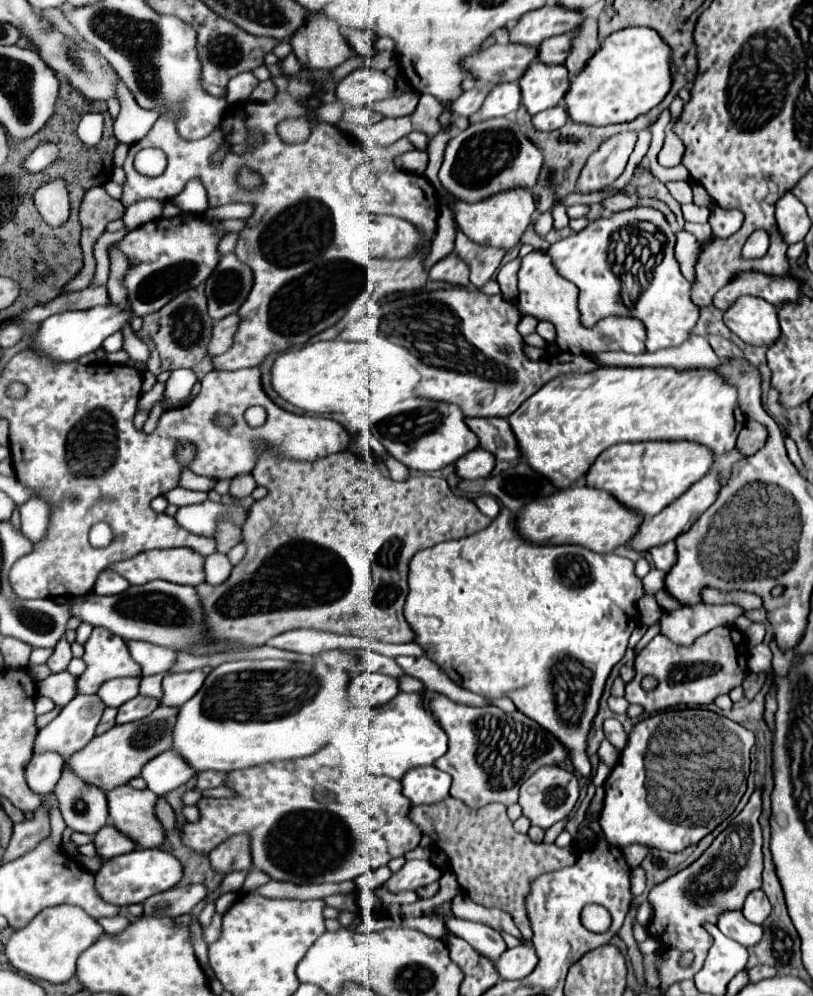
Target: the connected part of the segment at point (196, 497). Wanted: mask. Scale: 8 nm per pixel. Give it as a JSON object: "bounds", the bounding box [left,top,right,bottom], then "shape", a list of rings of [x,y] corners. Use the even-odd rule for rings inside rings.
{"bounds":[164,487,206,507],"shape":[[[176,487],[168,493],[164,493],[164,497],[168,499],[168,503],[174,503],[178,507],[182,505],[190,505],[190,503],[200,503],[206,499],[206,493],[198,493],[198,491],[188,491],[184,487]]]}

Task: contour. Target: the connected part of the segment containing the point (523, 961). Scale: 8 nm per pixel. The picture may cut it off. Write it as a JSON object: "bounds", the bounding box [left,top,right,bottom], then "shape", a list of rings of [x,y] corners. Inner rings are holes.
{"bounds":[494,945,538,979],"shape":[[[520,945],[514,949],[506,949],[494,963],[500,979],[524,979],[534,971],[538,959],[532,945]]]}

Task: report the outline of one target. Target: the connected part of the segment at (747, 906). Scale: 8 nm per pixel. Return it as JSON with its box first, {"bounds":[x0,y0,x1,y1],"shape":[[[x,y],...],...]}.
{"bounds":[744,889,770,925],"shape":[[[756,889],[752,891],[746,901],[744,901],[744,917],[750,921],[750,923],[756,923],[756,925],[762,925],[762,921],[766,919],[766,915],[770,915],[770,901],[766,897],[766,893],[762,889]]]}

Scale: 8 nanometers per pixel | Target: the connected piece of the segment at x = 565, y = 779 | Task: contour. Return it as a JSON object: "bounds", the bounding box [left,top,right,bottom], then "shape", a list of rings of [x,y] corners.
{"bounds":[518,765,578,829],"shape":[[[558,765],[540,767],[530,779],[526,779],[526,783],[522,783],[518,799],[524,815],[532,821],[532,825],[538,825],[542,829],[548,829],[556,821],[568,817],[576,801],[578,801],[578,777],[572,771],[566,771]]]}

